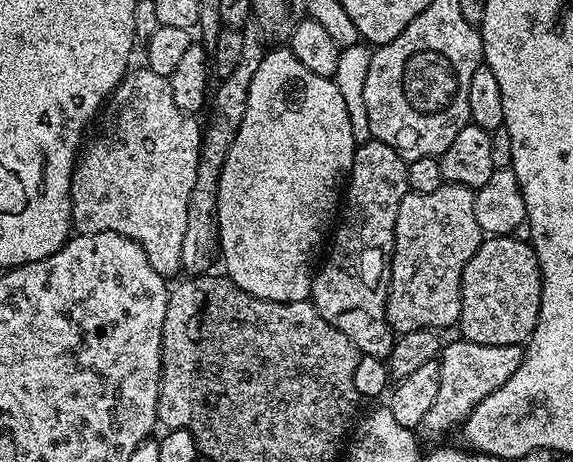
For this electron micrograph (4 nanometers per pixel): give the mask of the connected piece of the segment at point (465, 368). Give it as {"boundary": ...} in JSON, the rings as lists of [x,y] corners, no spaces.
{"boundary":[[[446,342],[439,355],[439,394],[420,425],[420,430],[429,435],[445,435],[452,427],[453,430],[460,428],[475,405],[479,405],[483,397],[495,393],[495,389],[499,389],[499,385],[503,385],[503,381],[507,381],[507,377],[511,377],[511,373],[515,373],[515,369],[519,369],[521,364],[523,351],[518,345],[456,342]]]}

